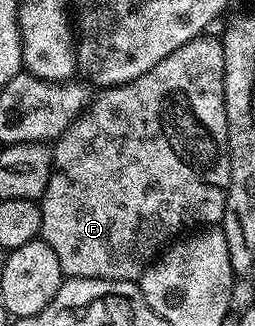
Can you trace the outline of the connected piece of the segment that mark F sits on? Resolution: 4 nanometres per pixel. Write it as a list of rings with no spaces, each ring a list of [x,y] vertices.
[[[207,32],[198,35],[197,38],[188,40],[188,44],[180,44],[180,48],[176,48],[176,52],[172,52],[168,56],[164,56],[164,60],[160,60],[160,64],[156,64],[156,68],[152,68],[148,72],[144,72],[144,76],[140,76],[131,82],[125,82],[122,86],[107,86],[99,89],[98,94],[89,99],[88,105],[83,109],[82,113],[75,118],[74,122],[60,137],[53,143],[54,152],[54,171],[48,180],[48,188],[43,192],[40,199],[42,208],[42,233],[41,241],[47,242],[52,248],[52,252],[56,252],[56,256],[60,260],[60,268],[66,278],[99,278],[100,280],[116,280],[117,282],[138,282],[142,277],[142,273],[146,271],[147,266],[158,257],[160,251],[171,240],[177,239],[187,228],[206,228],[211,224],[221,223],[222,213],[226,207],[226,189],[230,186],[230,158],[226,154],[228,152],[228,120],[224,120],[224,48],[222,47],[221,37],[215,36],[213,33]]]

